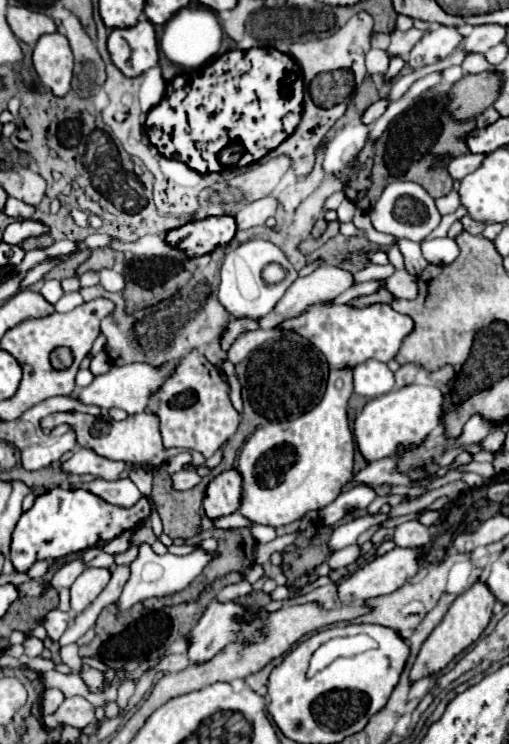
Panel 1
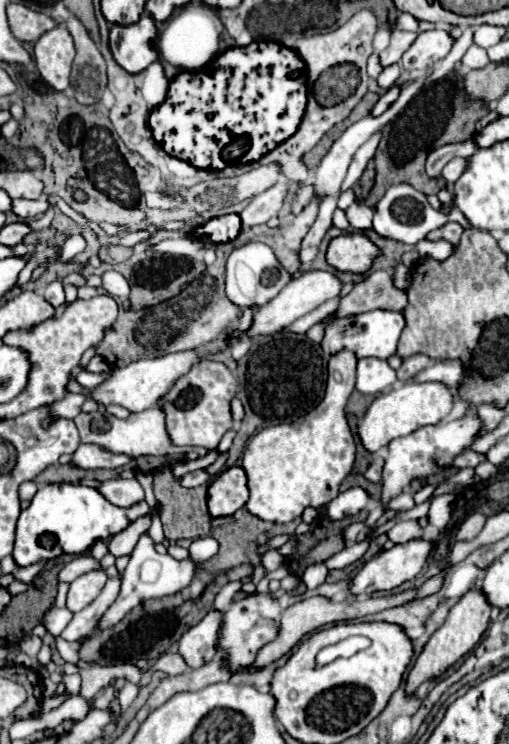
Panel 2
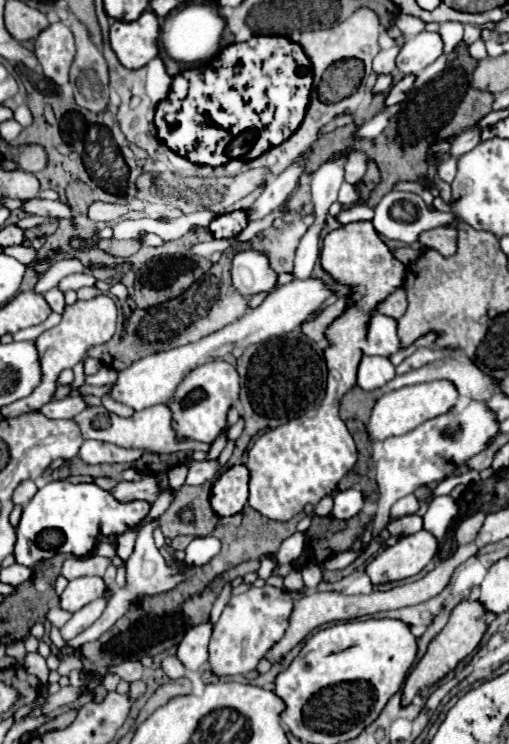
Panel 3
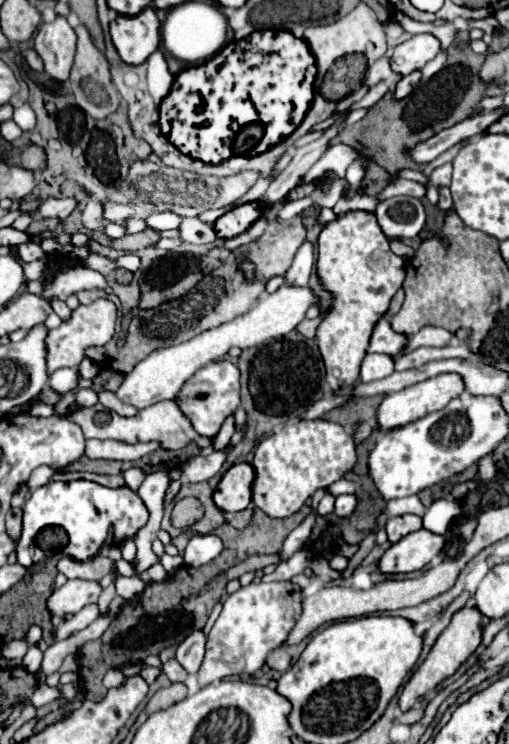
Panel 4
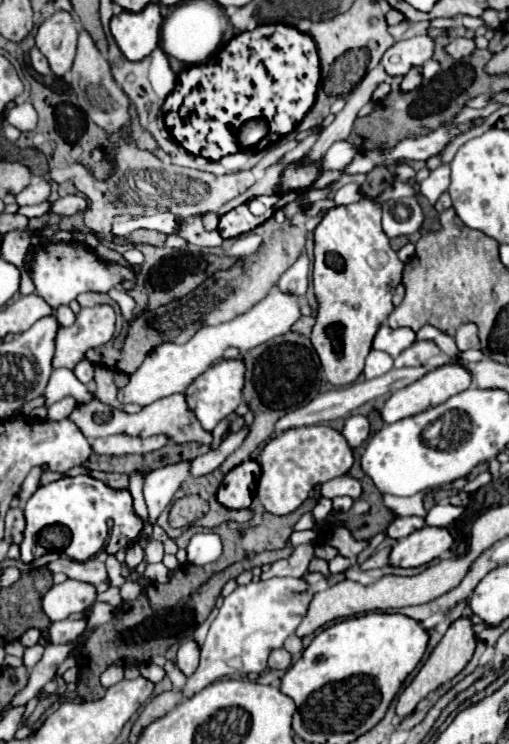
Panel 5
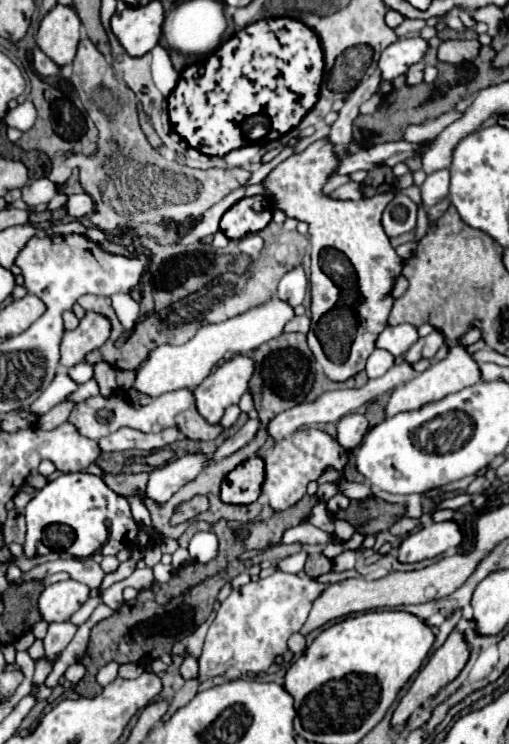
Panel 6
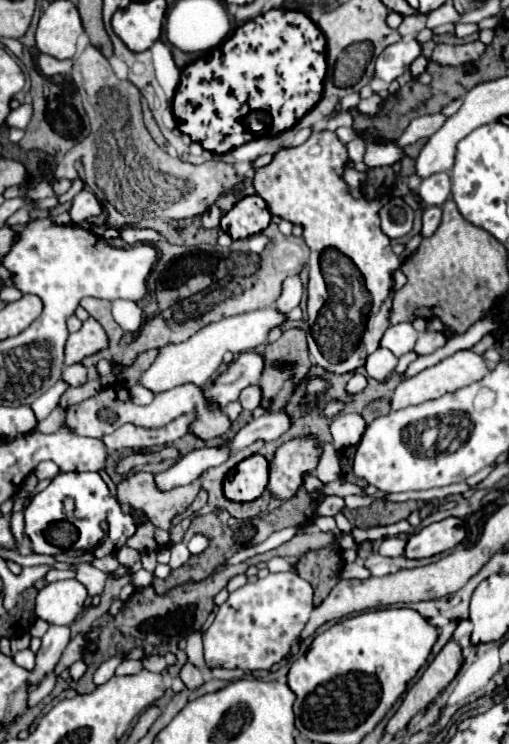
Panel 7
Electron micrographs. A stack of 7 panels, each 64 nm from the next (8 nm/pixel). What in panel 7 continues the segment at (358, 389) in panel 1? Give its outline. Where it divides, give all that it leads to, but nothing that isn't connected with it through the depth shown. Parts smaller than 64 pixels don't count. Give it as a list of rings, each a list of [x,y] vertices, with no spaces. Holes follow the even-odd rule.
[[[378,348],[376,352],[372,352],[366,360],[366,370],[368,370],[368,376],[374,378],[374,380],[384,380],[392,368],[396,368],[398,364],[398,358],[386,350],[386,348]]]

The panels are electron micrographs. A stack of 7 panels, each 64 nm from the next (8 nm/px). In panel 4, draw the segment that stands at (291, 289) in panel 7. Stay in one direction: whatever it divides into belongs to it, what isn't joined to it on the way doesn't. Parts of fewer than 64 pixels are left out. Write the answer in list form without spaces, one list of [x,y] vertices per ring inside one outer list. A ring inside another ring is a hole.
[[[304,242],[292,262],[292,266],[288,268],[288,272],[284,274],[284,282],[292,284],[292,286],[306,286],[310,272],[314,266],[314,254],[312,254],[312,244]]]

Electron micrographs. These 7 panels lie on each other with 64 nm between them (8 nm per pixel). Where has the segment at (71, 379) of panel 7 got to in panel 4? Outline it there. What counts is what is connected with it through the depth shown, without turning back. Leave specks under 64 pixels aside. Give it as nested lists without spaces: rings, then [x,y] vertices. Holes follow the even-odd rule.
[[[84,358],[84,360],[80,362],[80,366],[78,366],[80,378],[86,378],[86,380],[92,380],[98,372],[100,372],[100,366],[98,366],[96,362],[92,362],[90,358]]]

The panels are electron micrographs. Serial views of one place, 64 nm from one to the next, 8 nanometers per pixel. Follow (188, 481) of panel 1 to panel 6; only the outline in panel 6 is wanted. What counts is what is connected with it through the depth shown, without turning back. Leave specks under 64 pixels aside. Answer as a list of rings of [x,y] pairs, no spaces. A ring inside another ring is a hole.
[[[256,418],[256,420],[248,420],[232,438],[228,438],[228,440],[212,454],[212,458],[214,458],[214,460],[222,460],[222,458],[234,454],[236,450],[244,448],[244,446],[256,436],[258,430],[260,430],[260,420],[258,420],[258,418]]]

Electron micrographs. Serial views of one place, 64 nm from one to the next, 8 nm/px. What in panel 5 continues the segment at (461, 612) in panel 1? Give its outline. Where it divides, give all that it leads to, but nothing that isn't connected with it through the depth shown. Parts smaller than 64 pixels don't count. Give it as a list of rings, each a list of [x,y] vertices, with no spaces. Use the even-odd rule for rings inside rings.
[[[468,618],[456,620],[456,622],[448,628],[448,632],[446,632],[444,638],[440,640],[440,644],[432,650],[430,658],[424,662],[424,666],[422,666],[420,672],[414,676],[414,680],[410,682],[410,686],[404,688],[404,692],[400,694],[398,704],[396,704],[396,714],[398,714],[400,718],[406,718],[408,714],[414,712],[414,708],[416,708],[416,704],[418,704],[420,700],[424,700],[430,692],[434,692],[434,690],[440,688],[442,684],[450,682],[456,674],[460,674],[462,668],[470,662],[470,658],[472,658],[472,654],[474,654],[474,648],[476,648],[476,638],[474,638],[474,630],[472,630],[472,620],[468,620]]]

